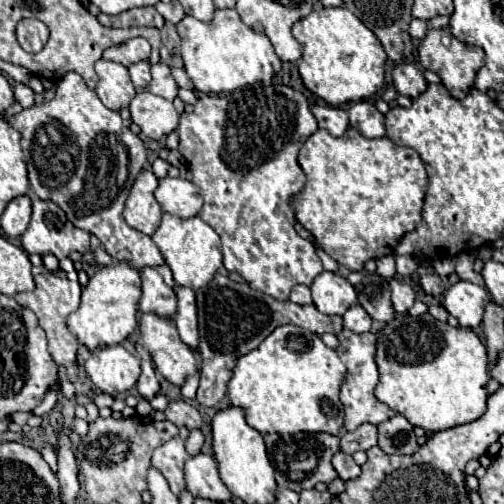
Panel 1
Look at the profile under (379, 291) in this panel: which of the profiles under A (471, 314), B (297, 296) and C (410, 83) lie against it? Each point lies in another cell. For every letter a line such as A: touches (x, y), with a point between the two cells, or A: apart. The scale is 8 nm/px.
A: apart
B: apart
C: apart

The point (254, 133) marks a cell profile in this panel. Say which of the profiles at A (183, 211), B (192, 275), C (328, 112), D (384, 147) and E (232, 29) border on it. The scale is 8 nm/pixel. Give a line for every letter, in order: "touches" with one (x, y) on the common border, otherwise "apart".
A: touches (200, 196)
B: touches (216, 234)
C: touches (314, 116)
D: touches (302, 172)
E: touches (234, 90)

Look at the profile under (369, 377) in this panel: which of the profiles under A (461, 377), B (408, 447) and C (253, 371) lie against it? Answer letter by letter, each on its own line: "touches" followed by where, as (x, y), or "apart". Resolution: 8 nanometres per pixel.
A: touches (378, 380)
B: touches (385, 420)
C: touches (339, 387)

